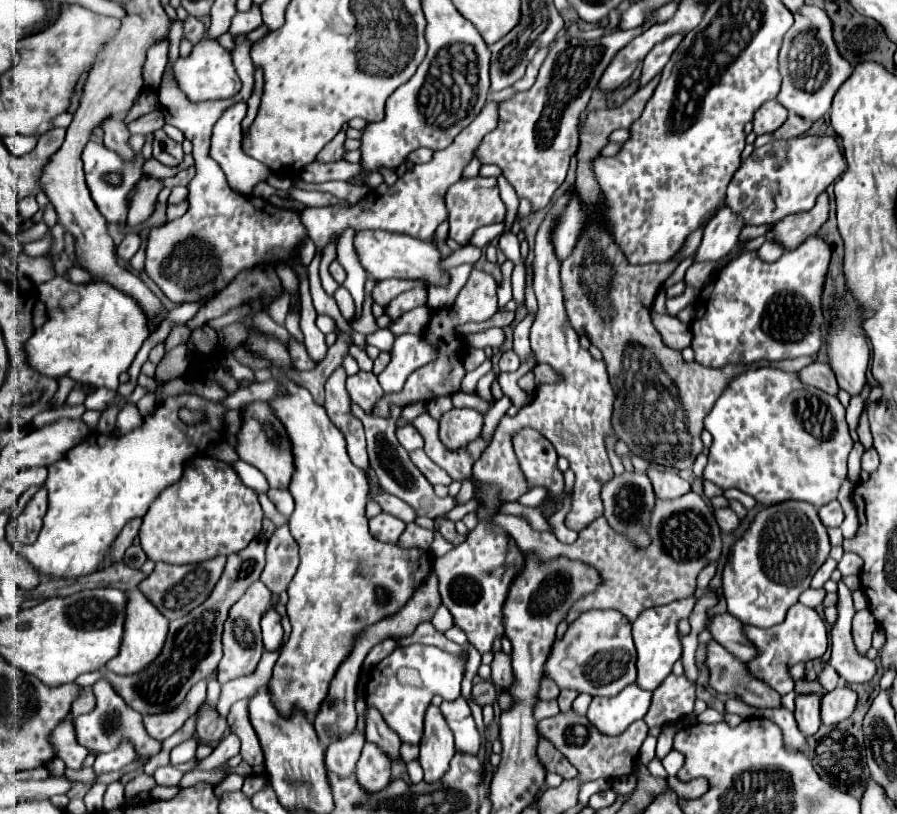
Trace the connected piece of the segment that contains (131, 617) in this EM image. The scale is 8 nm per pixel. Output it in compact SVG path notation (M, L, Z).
M133 588L133 590L127 590L127 620L123 628L125 630L123 630L123 642L121 642L119 654L111 658L111 662L107 662L107 670L115 674L135 674L135 672L141 672L149 662L153 662L159 656L165 644L169 620L163 618L159 610L155 610L155 604L151 604L149 598L143 596L139 588Z

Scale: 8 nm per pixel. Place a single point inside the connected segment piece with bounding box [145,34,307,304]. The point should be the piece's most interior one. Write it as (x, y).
(223, 232)

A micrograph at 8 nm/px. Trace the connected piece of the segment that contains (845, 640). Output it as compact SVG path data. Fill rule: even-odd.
M838 582L837 610L839 618L831 628L831 660L829 664L845 682L869 682L875 674L875 662L855 650L851 638L851 618L855 614L851 592L845 584Z

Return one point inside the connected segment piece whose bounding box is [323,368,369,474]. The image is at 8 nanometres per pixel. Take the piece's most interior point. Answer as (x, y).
(337, 405)

